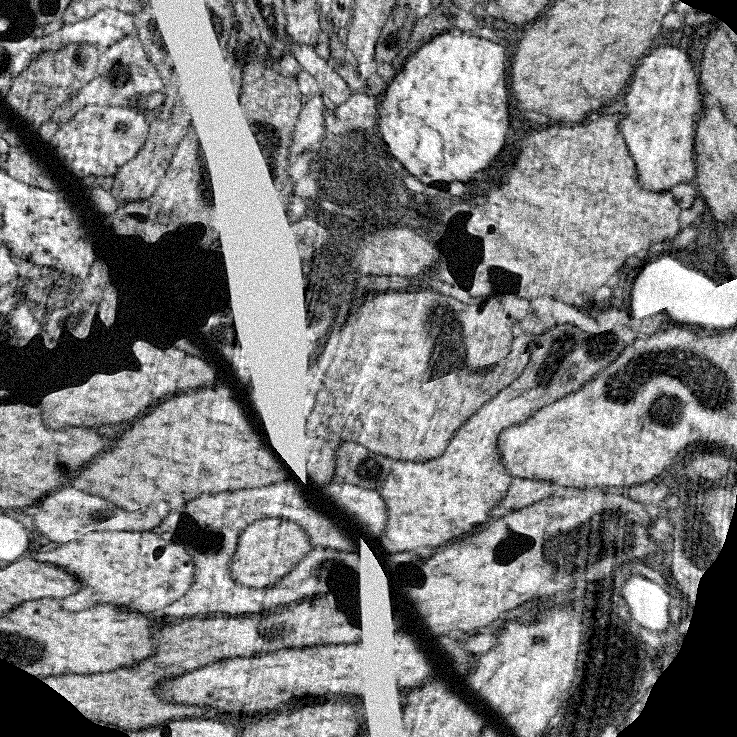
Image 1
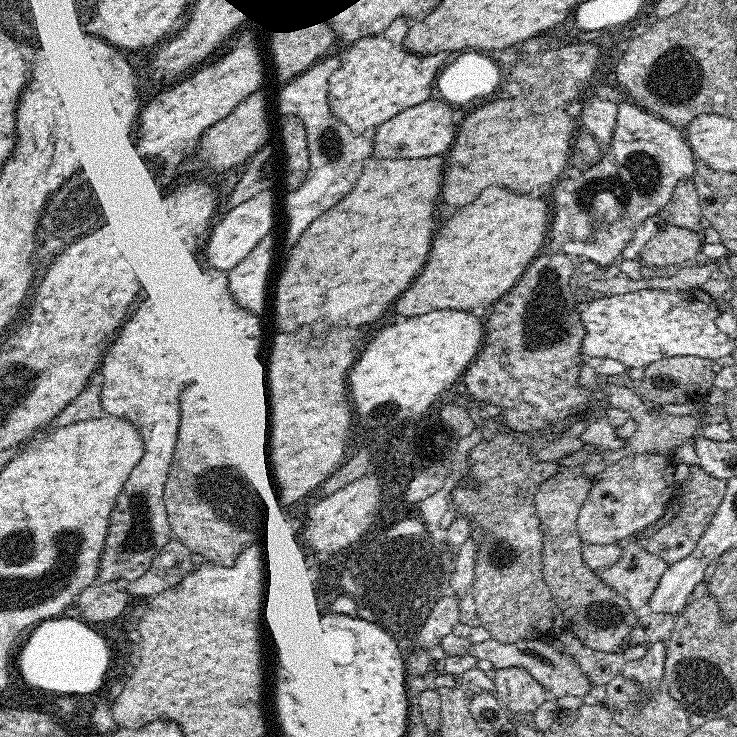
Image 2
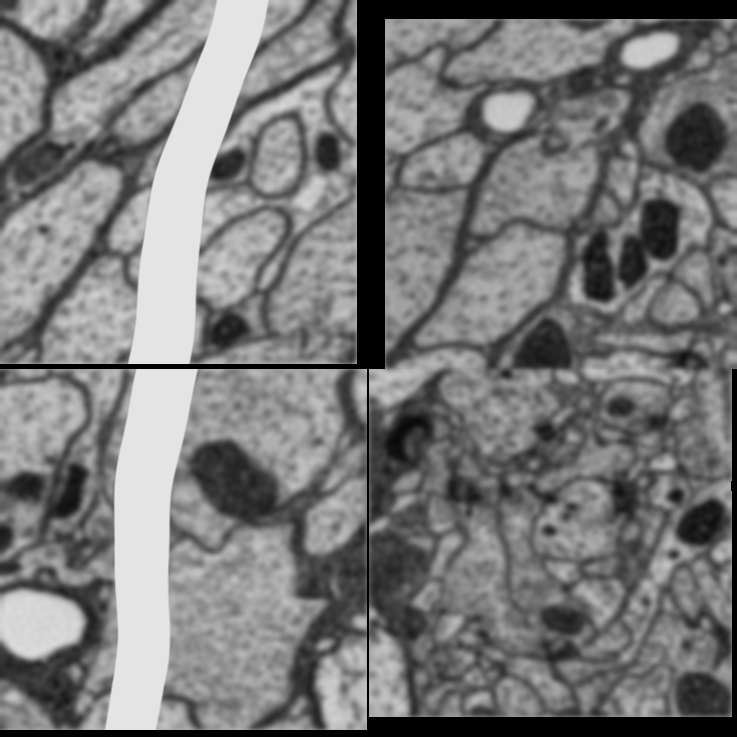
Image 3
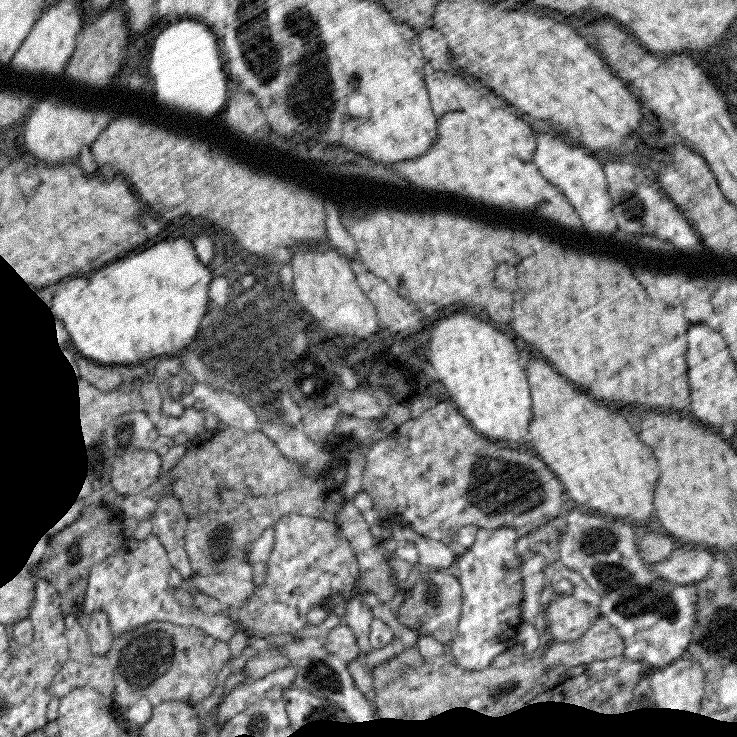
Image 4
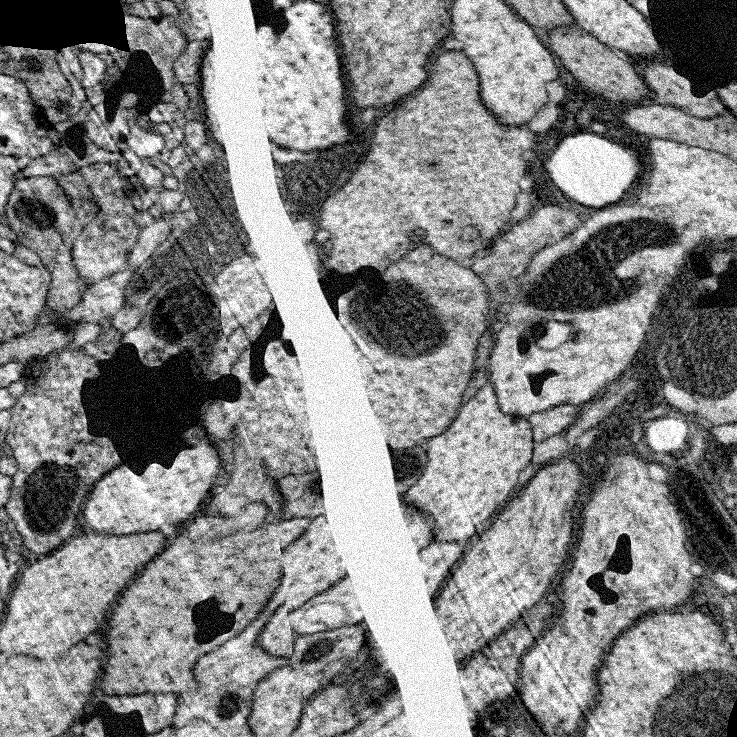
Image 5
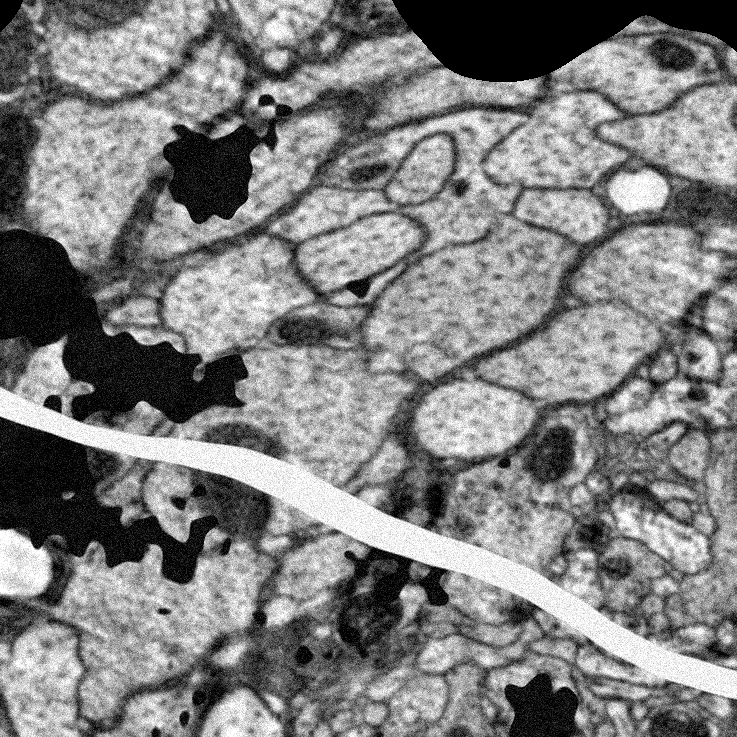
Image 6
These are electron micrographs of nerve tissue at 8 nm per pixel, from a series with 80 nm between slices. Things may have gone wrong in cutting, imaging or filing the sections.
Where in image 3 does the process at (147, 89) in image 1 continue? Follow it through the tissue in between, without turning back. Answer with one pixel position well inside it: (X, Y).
(603, 596)

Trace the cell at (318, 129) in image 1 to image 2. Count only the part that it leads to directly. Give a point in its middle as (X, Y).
(462, 582)

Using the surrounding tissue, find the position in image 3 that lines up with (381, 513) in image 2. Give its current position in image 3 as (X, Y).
(360, 521)

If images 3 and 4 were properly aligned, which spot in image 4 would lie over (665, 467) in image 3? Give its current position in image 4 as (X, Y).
(375, 635)

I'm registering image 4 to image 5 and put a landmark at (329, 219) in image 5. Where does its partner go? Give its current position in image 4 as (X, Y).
(270, 254)

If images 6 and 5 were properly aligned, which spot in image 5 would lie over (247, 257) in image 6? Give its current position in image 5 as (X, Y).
(464, 520)

